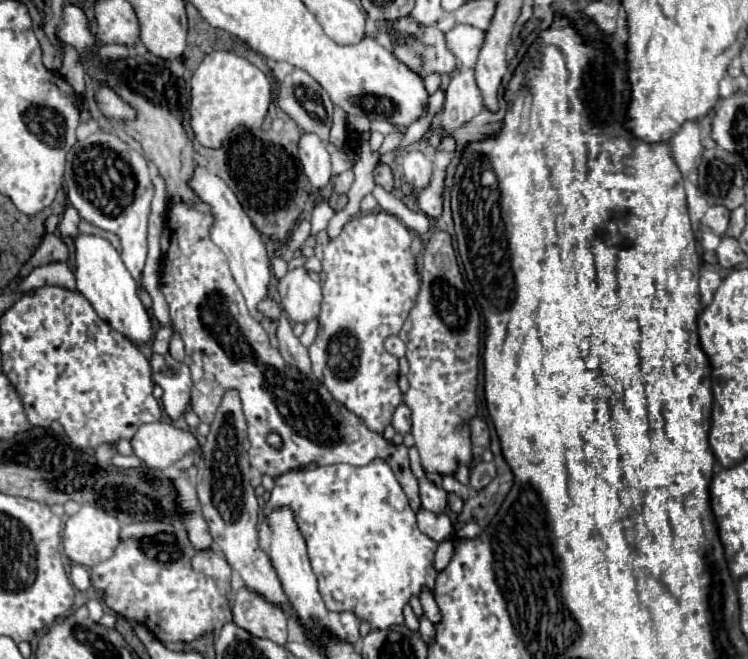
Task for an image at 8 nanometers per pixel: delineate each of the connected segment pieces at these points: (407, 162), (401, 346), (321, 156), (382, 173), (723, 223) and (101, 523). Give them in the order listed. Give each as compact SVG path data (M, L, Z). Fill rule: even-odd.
M407 151L403 155L403 175L413 189L425 189L431 181L433 163L421 151Z
M387 337L385 339L385 349L395 357L403 357L405 355L405 343L399 337Z
M307 133L301 135L299 161L303 163L303 171L315 189L321 191L331 183L329 153L327 153L327 149L319 137L313 137Z
M379 165L373 171L373 177L375 177L375 183L381 185L385 191L391 191L393 189L393 173L391 173L389 165Z
M717 205L717 207L709 207L709 211L707 211L705 217L703 217L703 223L705 223L707 227L711 227L713 233L717 233L717 235L721 237L721 235L725 235L725 231L727 231L729 217L731 217L731 211L725 209L723 205Z
M87 503L81 505L81 509L75 515L71 515L65 523L63 547L65 547L67 557L73 563L79 563L87 569L91 569L93 565L101 561L107 561L111 555L115 555L115 549L121 543L123 525L129 525L129 523L121 523L117 517L105 513L103 509L97 509L95 505L87 505Z

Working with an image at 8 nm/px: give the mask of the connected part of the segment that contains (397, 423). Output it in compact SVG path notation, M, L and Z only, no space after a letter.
M401 403L397 407L397 411L393 413L393 427L401 435L409 433L409 429L411 429L411 409L405 403Z

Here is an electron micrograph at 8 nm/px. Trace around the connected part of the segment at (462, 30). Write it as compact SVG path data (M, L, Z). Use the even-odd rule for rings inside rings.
M455 25L445 33L447 49L457 57L461 67L475 67L483 35L481 29L473 29L471 25Z

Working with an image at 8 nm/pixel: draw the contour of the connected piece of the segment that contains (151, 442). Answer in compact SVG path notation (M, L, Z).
M165 421L141 425L131 439L131 445L135 455L153 469L167 469L171 463L197 451L199 447L197 437L191 431Z

